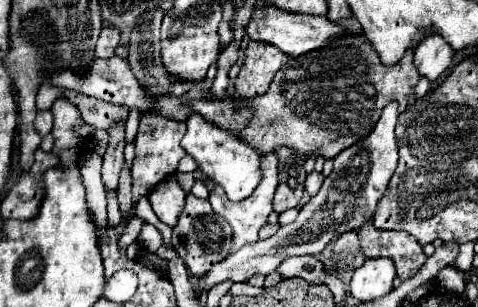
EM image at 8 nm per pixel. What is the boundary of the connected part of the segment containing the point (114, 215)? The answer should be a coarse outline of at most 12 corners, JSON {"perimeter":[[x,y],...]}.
{"perimeter":[[107,192],[108,221],[116,227],[122,219],[117,194]]}

